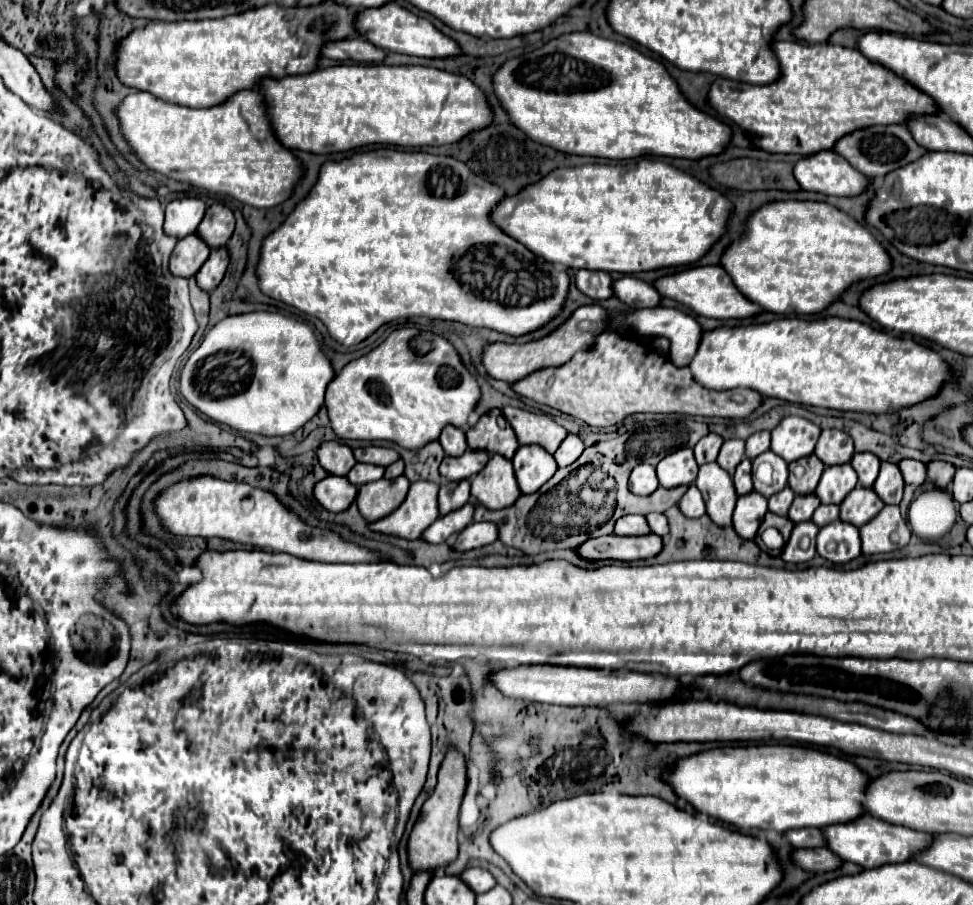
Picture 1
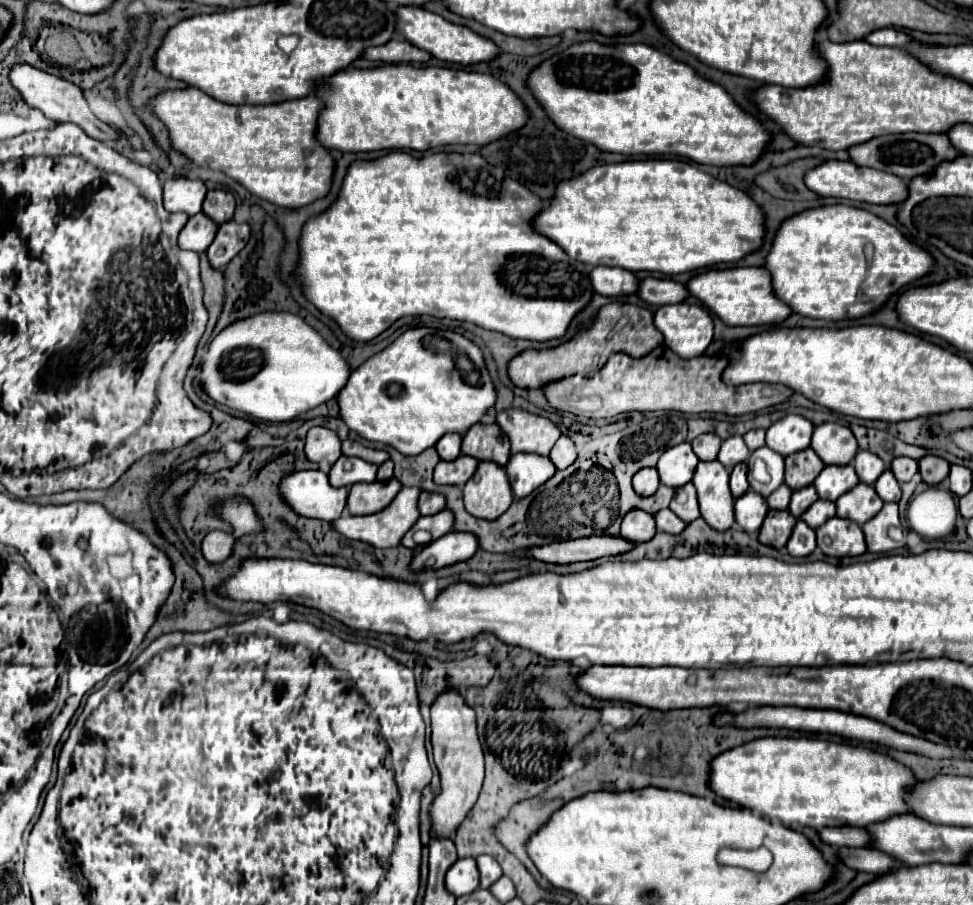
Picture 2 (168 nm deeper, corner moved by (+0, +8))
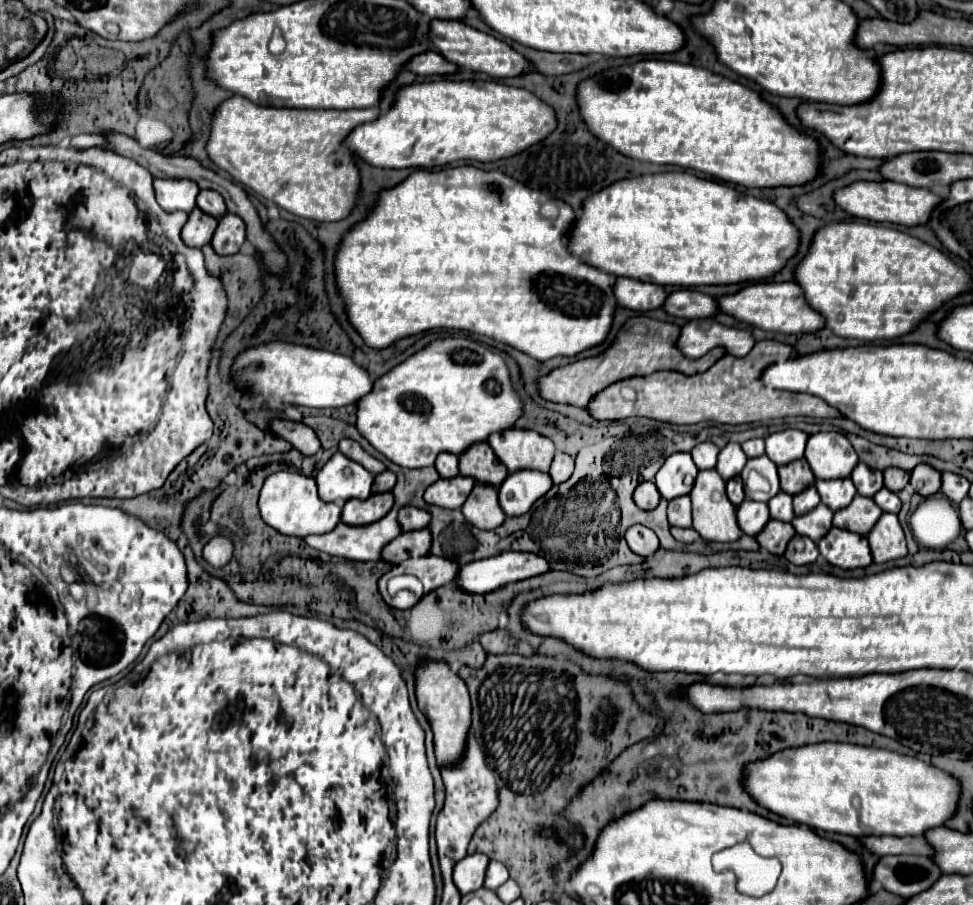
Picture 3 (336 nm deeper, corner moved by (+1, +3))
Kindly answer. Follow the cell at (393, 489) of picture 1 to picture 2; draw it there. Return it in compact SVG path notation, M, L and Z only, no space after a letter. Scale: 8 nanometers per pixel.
M392 477L388 481L356 483L348 491L348 511L352 515L368 515L382 511L392 503L402 485Z

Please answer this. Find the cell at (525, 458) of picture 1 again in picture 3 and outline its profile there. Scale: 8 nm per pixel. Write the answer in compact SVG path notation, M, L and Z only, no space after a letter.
M511 472L499 486L499 504L507 516L521 516L551 486L553 480L547 472Z

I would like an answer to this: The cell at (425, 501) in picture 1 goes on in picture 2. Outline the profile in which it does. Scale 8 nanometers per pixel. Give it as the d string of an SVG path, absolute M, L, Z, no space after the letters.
M402 487L400 493L394 497L394 501L374 513L374 515L364 515L364 517L354 517L354 515L342 515L340 519L336 519L332 523L332 529L336 533L340 533L342 537L350 539L350 541L362 541L362 543L368 543L372 547L378 547L378 549L388 549L388 547L398 547L400 545L400 539L404 537L404 533L418 521L420 513L418 513L418 495L420 495L420 489L418 487Z

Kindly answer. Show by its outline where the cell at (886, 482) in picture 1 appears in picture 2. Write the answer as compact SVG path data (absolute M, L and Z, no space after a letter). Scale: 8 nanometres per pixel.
M886 469L886 471L878 477L878 481L874 483L874 489L876 489L876 493L880 495L880 499L886 501L886 503L890 503L890 501L898 503L900 497L902 497L900 483L894 479L894 475L892 475L890 469Z

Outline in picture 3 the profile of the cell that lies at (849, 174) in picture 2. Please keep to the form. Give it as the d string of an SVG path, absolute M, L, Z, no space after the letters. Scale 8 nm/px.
M857 180L851 186L837 188L833 192L833 200L847 214L853 214L857 218L867 218L867 220L875 220L875 222L895 222L895 224L903 224L903 226L915 226L915 224L923 224L923 220L927 220L927 212L931 212L931 208L935 206L935 200L939 200L939 196L931 194L925 188L911 188L907 184L889 182L889 180L883 180L883 182Z

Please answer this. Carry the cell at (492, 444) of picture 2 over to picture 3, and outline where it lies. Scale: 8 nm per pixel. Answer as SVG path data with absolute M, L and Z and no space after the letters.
M489 442L471 444L459 456L459 472L463 476L473 476L477 482L493 486L503 482L509 474L505 464L501 464L501 460L495 456L493 448L489 448Z

